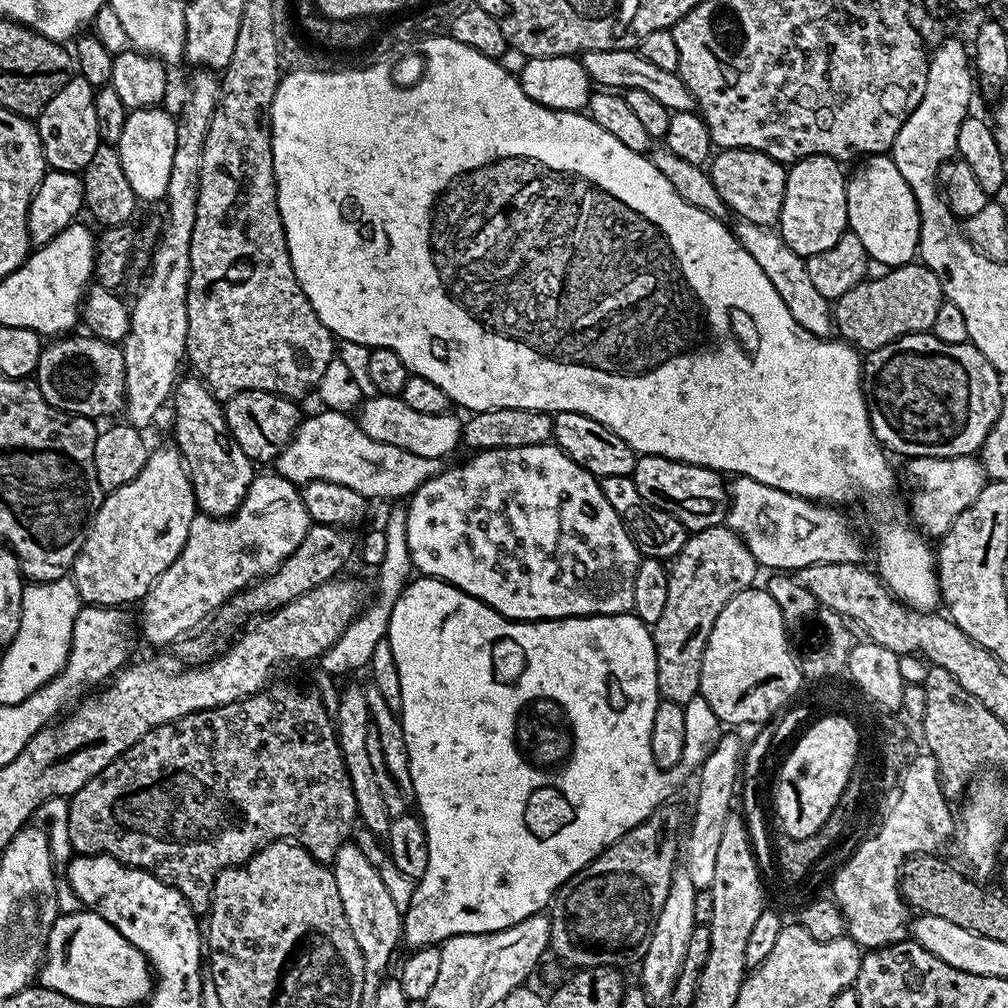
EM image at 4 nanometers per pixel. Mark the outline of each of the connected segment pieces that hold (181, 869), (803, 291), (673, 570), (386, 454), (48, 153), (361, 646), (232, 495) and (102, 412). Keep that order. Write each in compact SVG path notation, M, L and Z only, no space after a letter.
M276 683L244 700L166 722L138 738L106 770L94 774L68 800L71 851L81 856L113 856L131 868L146 870L177 888L197 914L209 911L212 887L222 869L243 864L268 844L295 841L314 859L332 862L358 820L334 716L314 689Z
M737 219L735 223L734 231L737 240L750 254L750 258L754 258L758 266L762 266L762 274L770 278L770 286L778 290L778 298L786 302L786 310L794 314L794 322L798 322L798 326L802 326L802 330L810 334L825 338L831 337L834 332L834 308L826 298L822 298L822 294L818 294L814 282L810 282L805 257L794 254L794 250L786 246L786 242L775 227L741 219Z
M717 526L689 535L686 546L682 546L682 550L670 564L668 574L670 590L666 593L666 606L662 609L662 618L658 618L658 622L650 628L656 651L658 690L663 699L685 705L700 695L702 654L706 650L710 630L714 630L714 622L718 622L718 614L722 614L722 606L726 606L726 602L730 602L734 594L751 588L757 583L756 572L758 573L758 565L754 554L750 554L742 538L731 528Z
M320 410L317 416L305 415L294 439L276 457L274 467L282 478L297 486L315 480L338 482L338 486L350 486L350 490L358 490L365 498L373 496L387 502L411 497L422 482L442 470L441 461L421 458L419 454L410 454L410 450L398 450L398 446L378 442L363 432L351 415L331 410Z
M79 74L72 77L54 98L40 111L38 117L38 131L44 159L49 169L58 172L83 173L84 168L94 158L94 150L102 143L98 134L98 118L94 118L93 86L86 82Z
M400 502L393 503L389 508L392 509L388 512L388 521L382 524L382 529L388 539L388 545L387 561L378 572L380 573L380 593L377 594L376 601L374 601L374 596L371 603L353 620L351 626L340 635L338 642L334 642L334 646L330 646L330 650L326 650L323 656L320 657L318 667L328 676L344 676L347 672L362 667L363 664L364 667L371 665L372 655L378 646L378 642L382 642L387 637L390 614L394 610L396 600L413 575L414 569L410 558L410 546L406 538L408 509Z
M184 374L176 381L170 408L176 411L174 444L188 470L197 509L206 516L231 516L250 490L254 462L242 454L242 446L229 434L223 403L199 376Z
M91 334L51 339L39 354L34 382L50 406L76 416L99 420L121 413L125 400L125 354L117 345Z

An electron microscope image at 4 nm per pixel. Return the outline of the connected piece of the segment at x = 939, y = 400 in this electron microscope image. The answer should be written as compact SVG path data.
M931 331L915 332L909 336L898 338L878 350L867 353L862 360L862 383L864 385L864 400L868 403L868 417L872 423L872 433L889 453L904 456L903 458L915 458L918 456L937 456L938 458L950 458L951 456L976 456L980 447L986 442L986 434L994 426L994 422L1000 413L1000 407L1006 403L1006 396L1000 393L1001 373L985 358L971 342L963 344L951 344L940 341Z

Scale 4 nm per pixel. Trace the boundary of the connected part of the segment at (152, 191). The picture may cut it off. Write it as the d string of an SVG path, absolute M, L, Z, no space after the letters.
M163 107L133 108L122 126L122 138L114 145L122 158L122 170L130 181L137 201L160 200L166 197L166 186L170 182L170 165L174 163L174 138L176 137L176 116L163 112Z

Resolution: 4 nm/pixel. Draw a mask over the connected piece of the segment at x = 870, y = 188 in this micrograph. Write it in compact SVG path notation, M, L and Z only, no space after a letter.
M878 156L867 161L847 184L849 231L858 235L869 258L892 267L911 263L918 252L920 212L913 190L906 183L891 157Z

